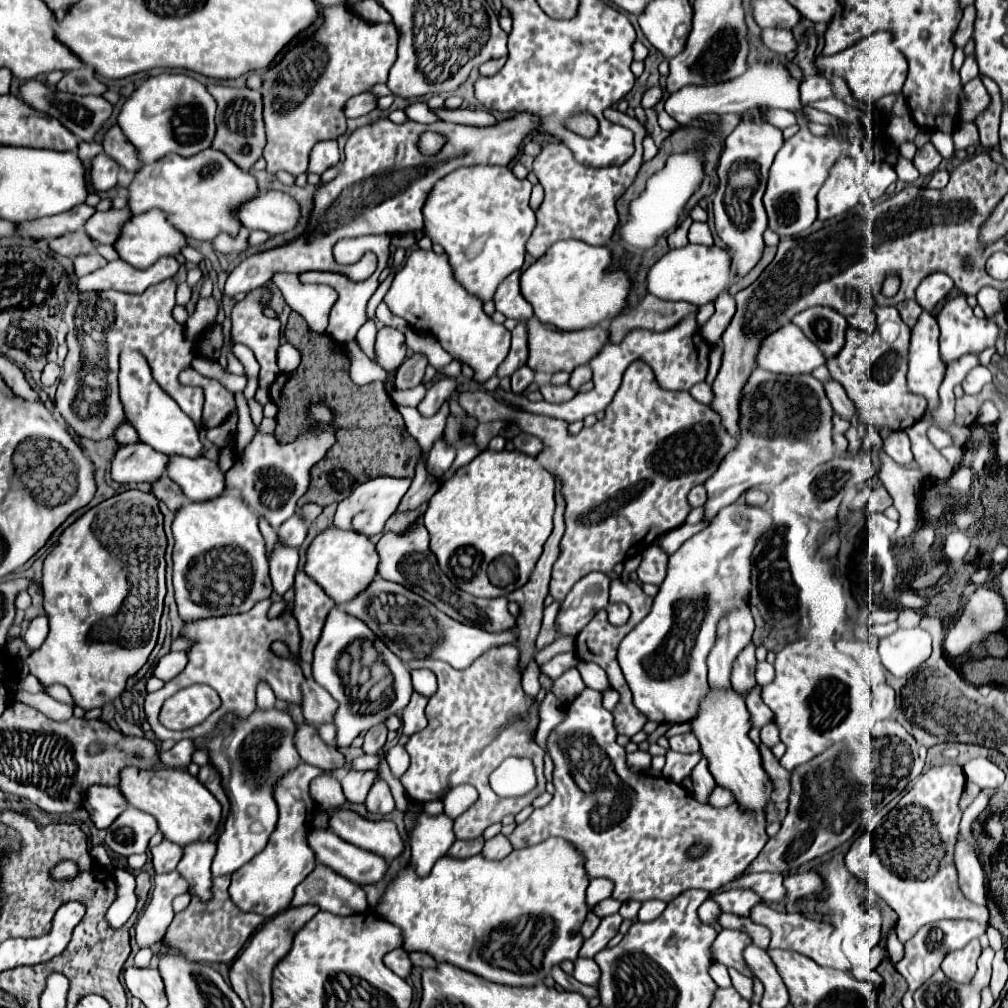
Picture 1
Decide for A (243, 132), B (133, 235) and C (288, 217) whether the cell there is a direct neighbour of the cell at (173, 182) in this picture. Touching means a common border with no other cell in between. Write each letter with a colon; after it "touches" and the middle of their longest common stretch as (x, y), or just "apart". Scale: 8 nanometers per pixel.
A: touches (230, 159)
B: touches (167, 219)
C: touches (244, 204)

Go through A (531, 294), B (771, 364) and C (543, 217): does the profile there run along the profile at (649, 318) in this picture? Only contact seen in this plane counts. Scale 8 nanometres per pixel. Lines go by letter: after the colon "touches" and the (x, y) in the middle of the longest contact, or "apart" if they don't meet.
A: touches (617, 316)
B: apart
C: apart

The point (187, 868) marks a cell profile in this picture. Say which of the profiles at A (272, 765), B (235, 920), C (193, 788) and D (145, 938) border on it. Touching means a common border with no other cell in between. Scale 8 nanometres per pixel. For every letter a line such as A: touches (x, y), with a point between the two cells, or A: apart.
A: touches (212, 860)
B: touches (211, 893)
C: touches (196, 841)
D: touches (183, 879)

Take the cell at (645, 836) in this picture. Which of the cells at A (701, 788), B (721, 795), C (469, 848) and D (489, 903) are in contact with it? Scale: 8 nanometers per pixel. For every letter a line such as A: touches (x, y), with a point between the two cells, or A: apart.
A: touches (698, 800)
B: touches (717, 806)
C: apart
D: touches (564, 840)

